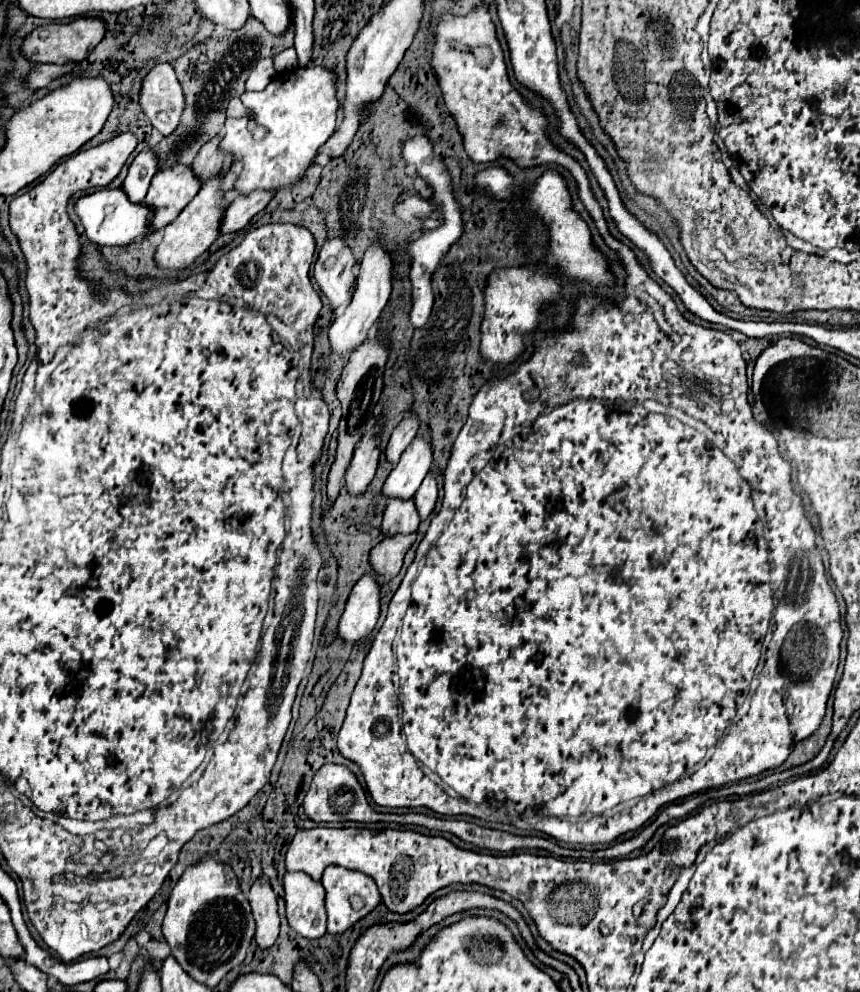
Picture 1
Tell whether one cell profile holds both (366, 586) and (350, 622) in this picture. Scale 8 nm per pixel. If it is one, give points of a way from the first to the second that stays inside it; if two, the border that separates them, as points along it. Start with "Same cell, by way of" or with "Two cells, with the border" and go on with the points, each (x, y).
Same cell, by way of (358, 604)

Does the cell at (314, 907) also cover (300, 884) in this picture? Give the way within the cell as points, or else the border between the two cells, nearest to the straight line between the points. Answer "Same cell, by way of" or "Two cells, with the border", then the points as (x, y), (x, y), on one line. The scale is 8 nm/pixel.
Same cell, by way of (307, 896)

